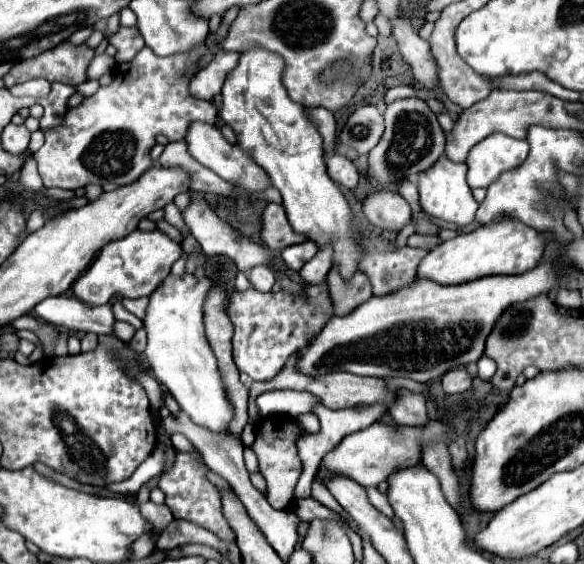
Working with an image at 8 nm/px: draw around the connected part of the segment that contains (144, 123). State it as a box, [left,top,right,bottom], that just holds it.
[33,23,229,189]

